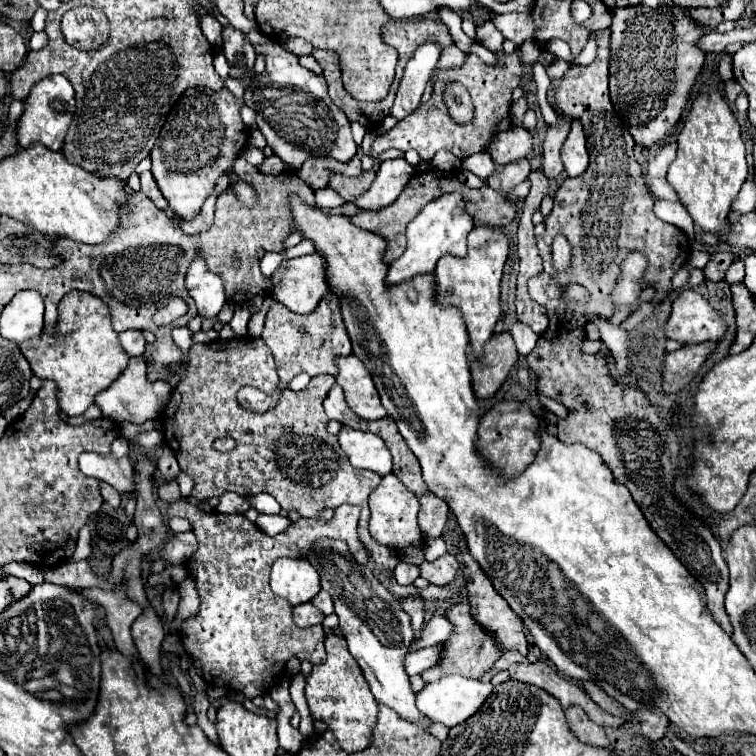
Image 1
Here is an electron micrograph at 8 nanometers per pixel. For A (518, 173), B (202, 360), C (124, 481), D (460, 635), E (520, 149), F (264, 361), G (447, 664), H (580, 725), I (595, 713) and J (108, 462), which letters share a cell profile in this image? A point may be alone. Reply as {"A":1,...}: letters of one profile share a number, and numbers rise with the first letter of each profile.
{"A":1,"B":2,"C":3,"D":4,"E":5,"F":2,"G":4,"H":6,"I":7,"J":3}

